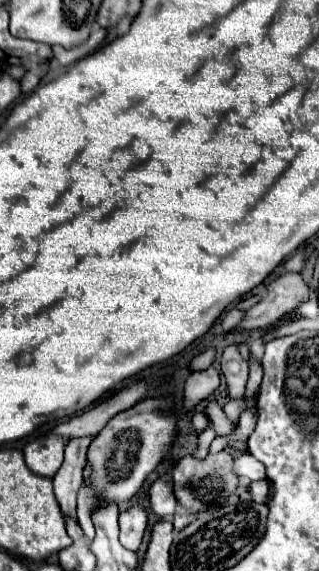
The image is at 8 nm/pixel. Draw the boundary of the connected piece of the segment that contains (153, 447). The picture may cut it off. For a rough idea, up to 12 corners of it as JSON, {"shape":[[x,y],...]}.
{"shape":[[173,399],[117,413],[87,451],[77,521],[129,501],[175,439]]}

